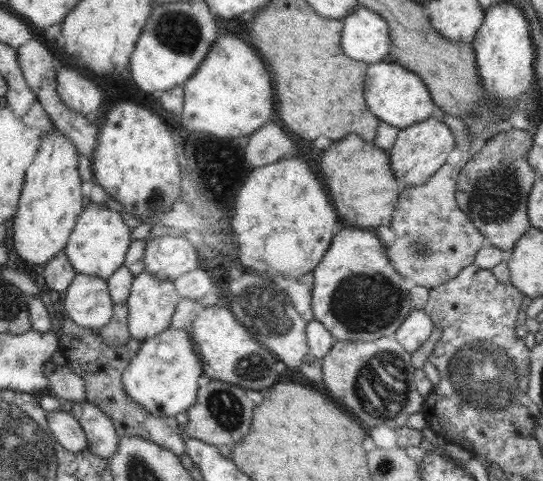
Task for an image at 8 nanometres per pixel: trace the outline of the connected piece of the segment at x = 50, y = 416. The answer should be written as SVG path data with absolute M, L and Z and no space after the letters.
M67 406L60 410L47 411L46 421L58 447L74 453L88 448L86 434Z

